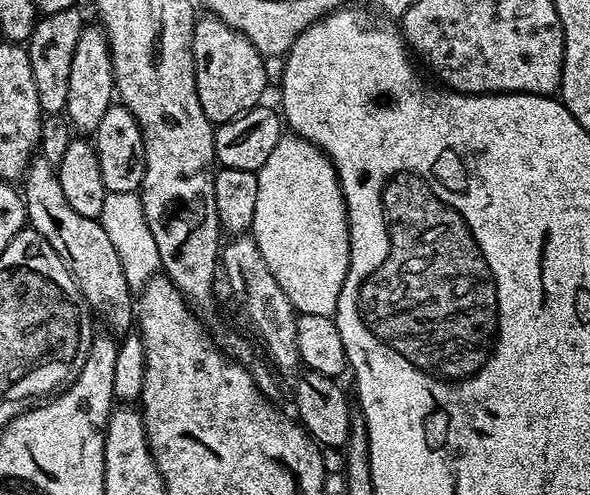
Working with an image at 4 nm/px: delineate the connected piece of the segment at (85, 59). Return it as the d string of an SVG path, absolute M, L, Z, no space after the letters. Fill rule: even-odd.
M86 25L78 37L78 45L74 48L74 61L70 61L70 89L66 93L64 111L69 123L77 132L95 133L98 121L106 113L106 109L114 106L116 95L116 78L112 68L112 54L104 28L99 25Z

